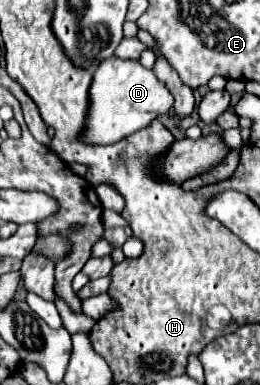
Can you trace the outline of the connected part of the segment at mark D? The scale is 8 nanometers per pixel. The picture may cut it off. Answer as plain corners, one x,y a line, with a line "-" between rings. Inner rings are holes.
109,57
93,73
85,131
81,131
79,137
83,143
91,145
117,143
123,137
147,127
157,115
167,113
171,105
173,105
173,95
167,91
167,87
161,81
157,81
151,69
145,69
139,61

